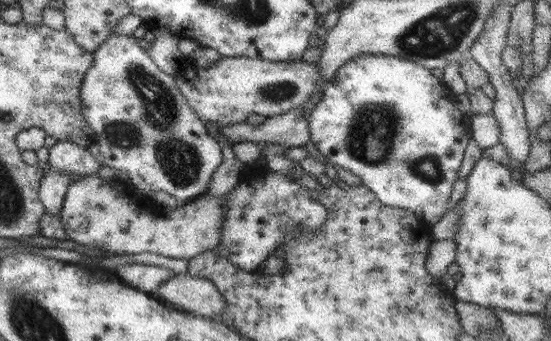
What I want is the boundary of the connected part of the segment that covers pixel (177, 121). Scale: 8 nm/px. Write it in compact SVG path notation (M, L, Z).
M123 34L112 35L107 38L97 50L93 53L93 64L86 70L83 82L80 86L80 99L81 99L81 115L83 115L83 121L89 126L91 130L94 130L96 134L97 144L100 148L100 154L103 156L103 163L107 164L114 170L122 170L129 176L127 184L135 189L140 195L150 195L155 190L162 190L171 194L179 205L189 203L194 199L197 199L200 195L208 192L205 184L211 181L213 172L221 166L222 154L221 146L215 141L205 129L205 124L197 118L197 114L193 114L193 110L189 108L186 98L181 94L181 91L177 88L177 83L172 76L169 76L166 72L163 72L153 59L147 56L147 52L139 44L134 36L123 36Z

